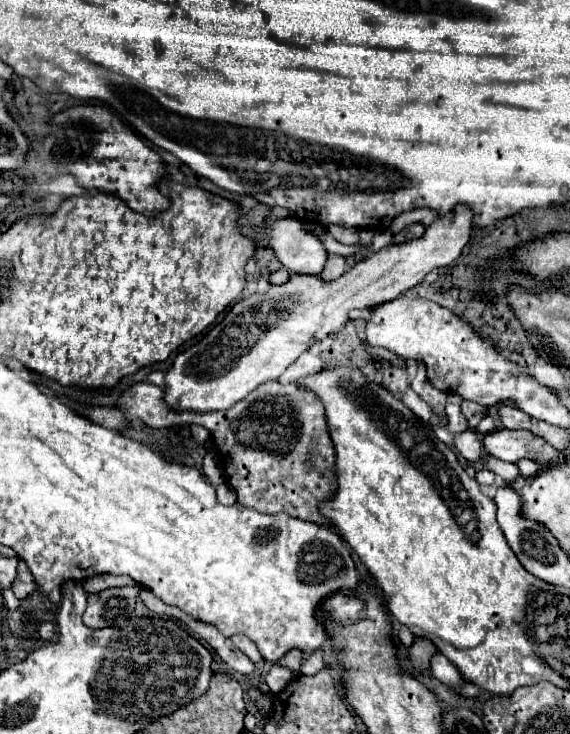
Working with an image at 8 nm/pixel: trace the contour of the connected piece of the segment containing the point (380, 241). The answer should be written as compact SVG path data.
M389 231L376 233L372 239L371 248L373 252L393 243L393 234Z

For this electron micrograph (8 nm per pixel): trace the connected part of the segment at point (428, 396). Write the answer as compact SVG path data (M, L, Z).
M423 365L417 367L415 379L411 381L411 389L413 389L439 417L445 417L445 399L447 399L447 393L435 389L435 387L427 381Z

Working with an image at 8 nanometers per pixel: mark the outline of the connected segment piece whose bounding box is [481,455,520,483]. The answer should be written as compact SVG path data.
M485 455L481 461L483 461L483 467L485 467L485 469L493 471L499 479L503 479L503 481L507 481L507 483L515 481L520 474L517 465L513 465L513 463L505 463L505 461L499 461L499 459L489 457L489 455Z

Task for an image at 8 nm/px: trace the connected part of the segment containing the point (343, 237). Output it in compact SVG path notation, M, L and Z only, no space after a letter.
M329 225L327 231L343 245L355 245L357 239L359 239L359 231L357 229L347 229L347 227L341 227L341 225Z

